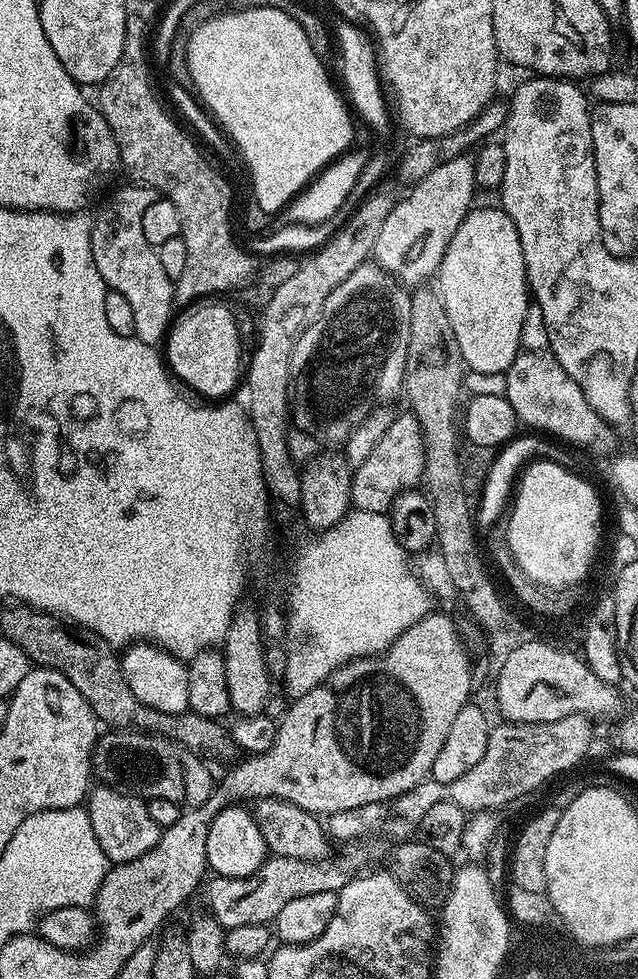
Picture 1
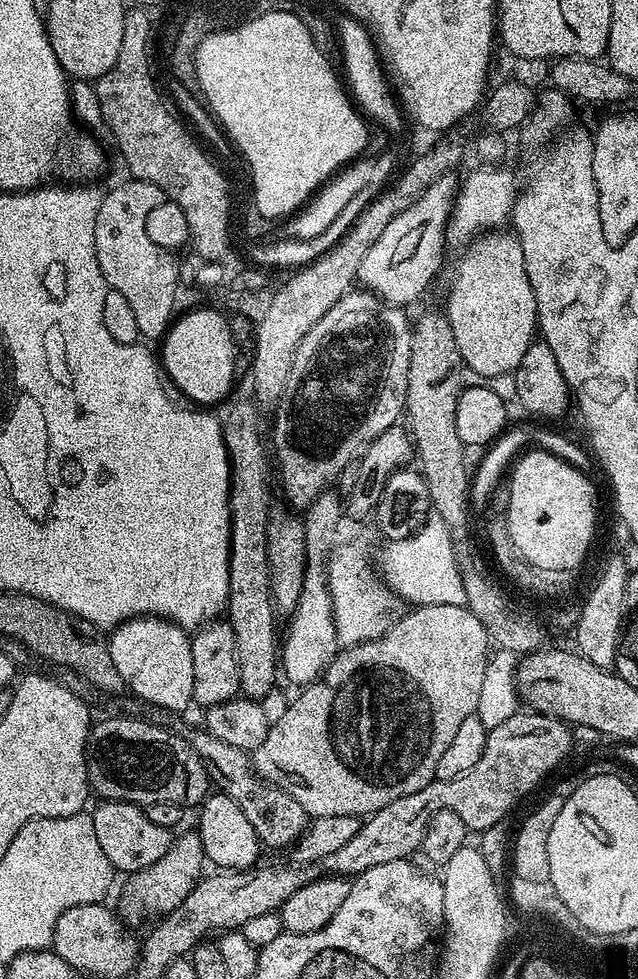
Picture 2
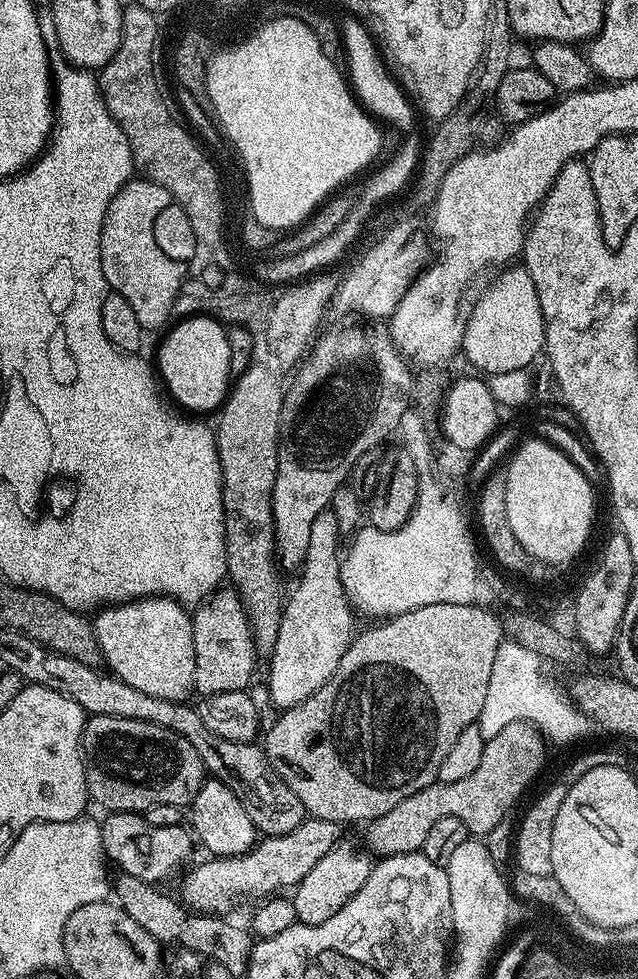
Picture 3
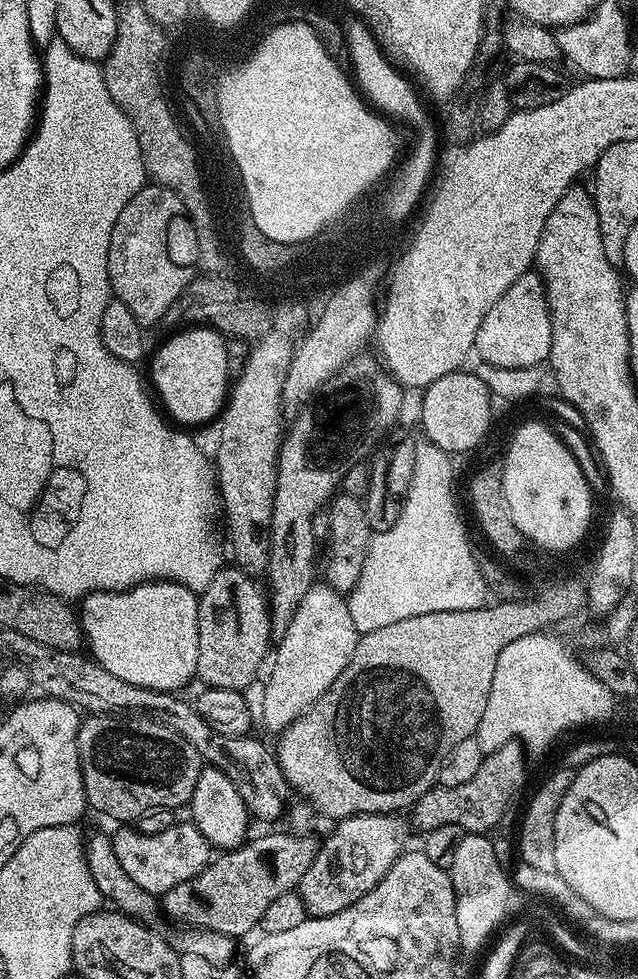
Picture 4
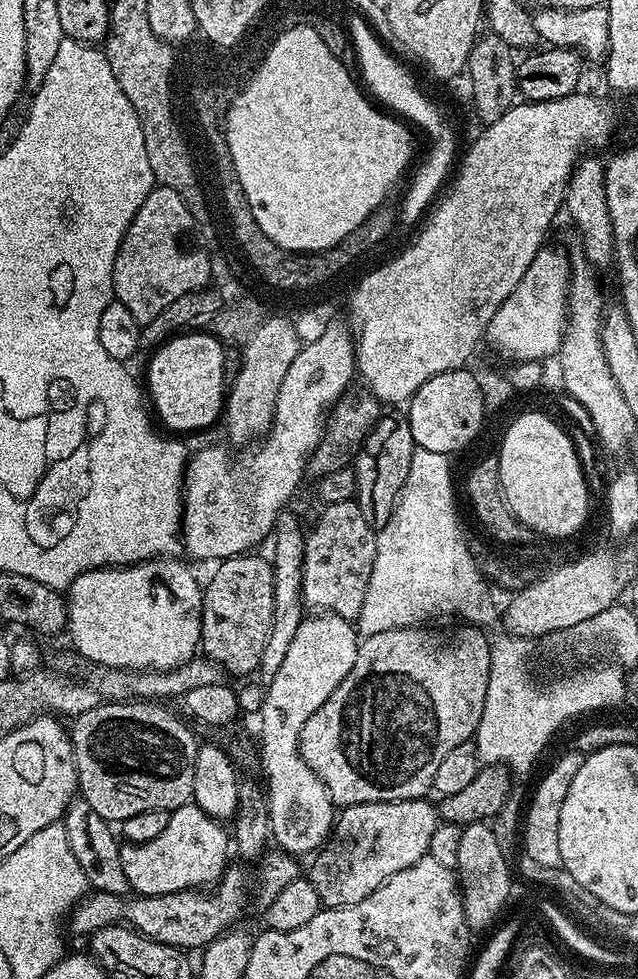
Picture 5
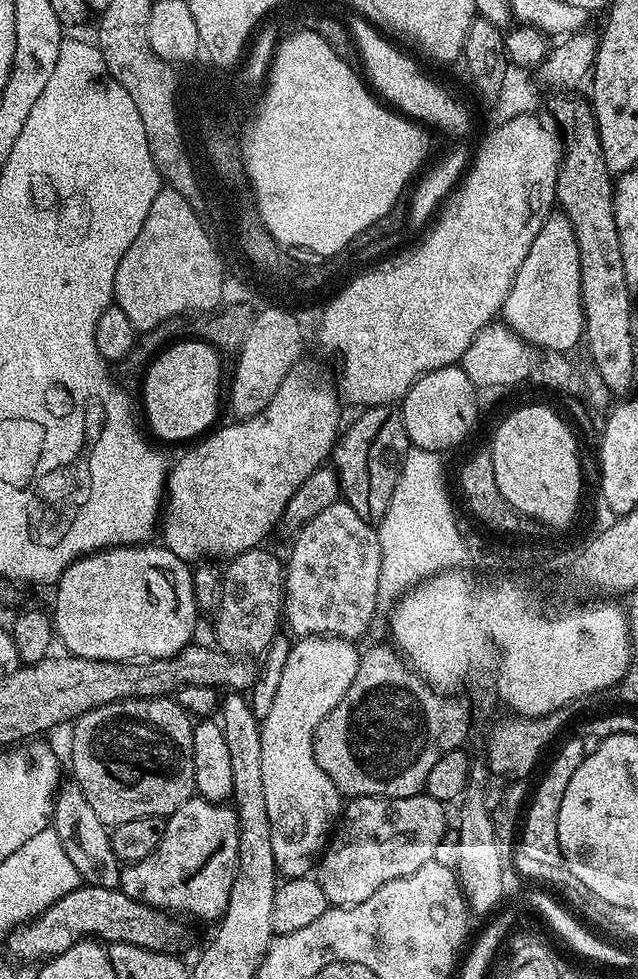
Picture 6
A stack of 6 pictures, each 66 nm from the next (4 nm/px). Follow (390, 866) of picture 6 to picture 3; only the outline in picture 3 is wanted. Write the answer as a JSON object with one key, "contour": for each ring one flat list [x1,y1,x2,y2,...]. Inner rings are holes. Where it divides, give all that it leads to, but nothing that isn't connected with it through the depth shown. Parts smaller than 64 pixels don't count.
{"contour":[[341,839,332,845,332,849,324,858,318,858,318,863,302,882,298,882,290,899,296,911,297,921,301,924,321,924,326,918,334,918,362,886,366,886,366,878,370,878,374,863,373,853,367,847,355,844,352,840]]}

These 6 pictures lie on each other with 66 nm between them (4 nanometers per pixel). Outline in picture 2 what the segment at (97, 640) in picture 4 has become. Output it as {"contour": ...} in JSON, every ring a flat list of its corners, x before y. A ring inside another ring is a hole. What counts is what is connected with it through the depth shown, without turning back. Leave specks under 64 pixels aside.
{"contour":[[138,616,111,629,107,641,114,670,118,670,127,691,168,712,184,712,193,707,194,658,192,641,185,629,158,616]]}

